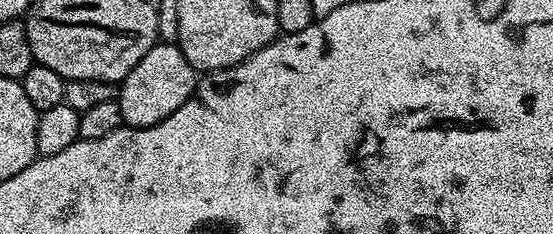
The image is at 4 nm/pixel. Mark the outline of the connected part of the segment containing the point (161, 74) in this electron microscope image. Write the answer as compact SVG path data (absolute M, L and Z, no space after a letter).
M160 42L134 64L123 82L118 86L118 101L122 108L124 126L128 128L143 128L153 126L166 116L178 112L186 100L193 97L198 85L198 72L186 60L179 45Z

